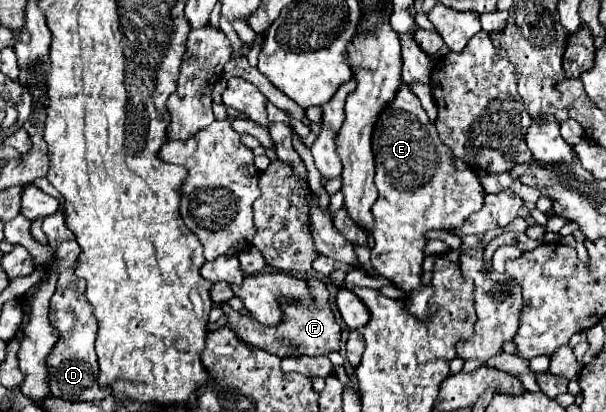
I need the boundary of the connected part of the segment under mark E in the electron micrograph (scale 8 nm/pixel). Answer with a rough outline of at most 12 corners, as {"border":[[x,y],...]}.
{"border":[[402,82],[372,134],[378,158],[372,266],[436,312],[422,286],[426,232],[482,208]]}

